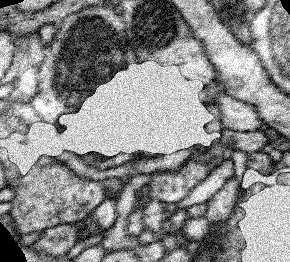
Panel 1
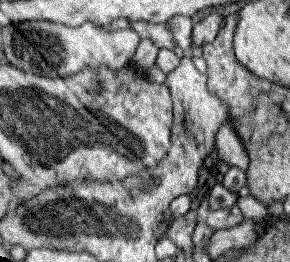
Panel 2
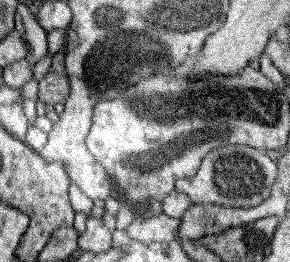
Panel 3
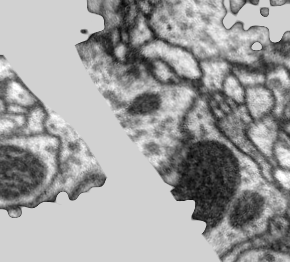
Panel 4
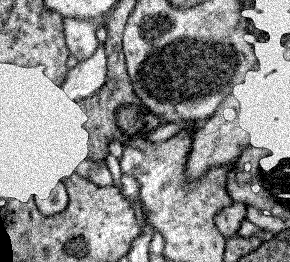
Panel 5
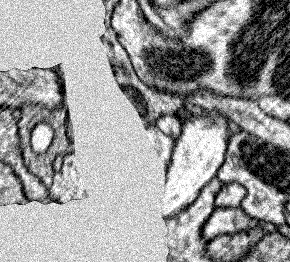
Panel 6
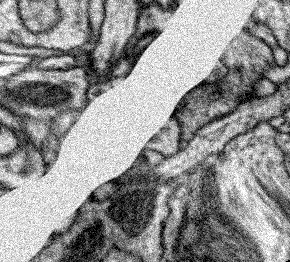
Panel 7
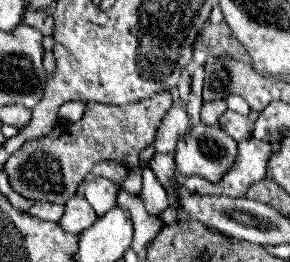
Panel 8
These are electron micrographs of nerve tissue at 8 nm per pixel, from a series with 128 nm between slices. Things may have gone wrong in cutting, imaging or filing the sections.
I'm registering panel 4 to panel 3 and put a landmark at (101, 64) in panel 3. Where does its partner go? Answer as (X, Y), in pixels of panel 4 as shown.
(221, 170)

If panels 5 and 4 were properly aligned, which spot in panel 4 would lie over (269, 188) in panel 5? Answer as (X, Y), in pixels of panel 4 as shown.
(29, 160)

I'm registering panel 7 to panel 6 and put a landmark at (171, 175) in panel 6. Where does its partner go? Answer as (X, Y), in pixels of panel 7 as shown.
(125, 38)

